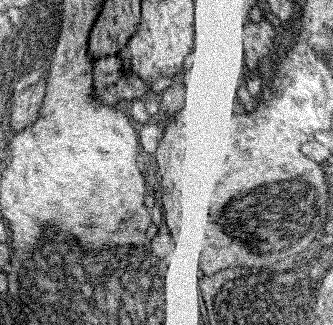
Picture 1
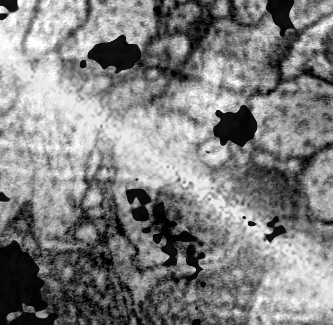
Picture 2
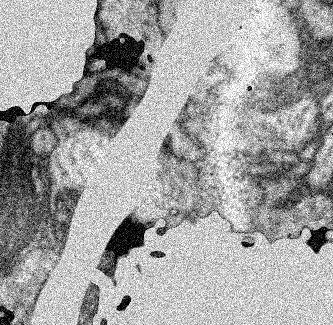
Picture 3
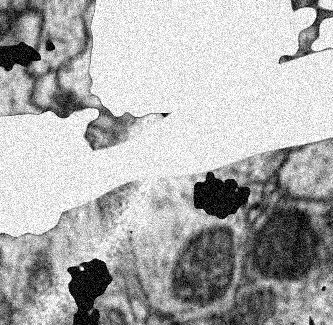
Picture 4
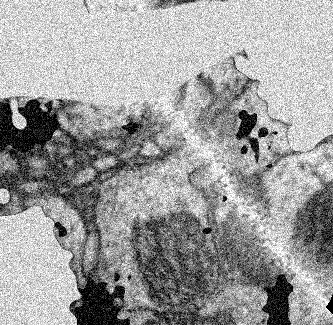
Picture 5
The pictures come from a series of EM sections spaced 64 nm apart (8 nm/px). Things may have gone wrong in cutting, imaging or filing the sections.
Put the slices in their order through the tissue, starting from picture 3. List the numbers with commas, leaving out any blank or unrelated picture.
3, 5, 1, 2, 4

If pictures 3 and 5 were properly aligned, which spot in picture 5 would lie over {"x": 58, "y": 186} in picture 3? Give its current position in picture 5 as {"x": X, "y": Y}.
{"x": 196, "y": 217}

